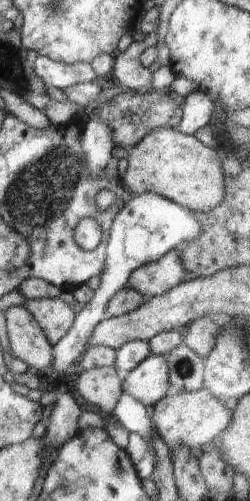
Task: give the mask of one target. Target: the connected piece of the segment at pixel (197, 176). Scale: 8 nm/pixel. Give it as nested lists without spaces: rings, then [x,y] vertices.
[[[159,128],[149,132],[129,152],[128,167],[121,179],[124,186],[133,194],[154,192],[193,212],[209,212],[223,200],[223,169],[216,147],[206,146],[195,135],[187,136],[172,128]]]

